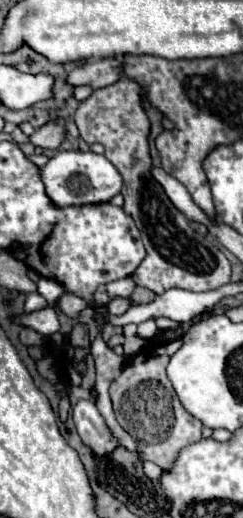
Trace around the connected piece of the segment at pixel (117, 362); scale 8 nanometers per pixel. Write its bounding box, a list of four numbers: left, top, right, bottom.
[91,334,137,452]

